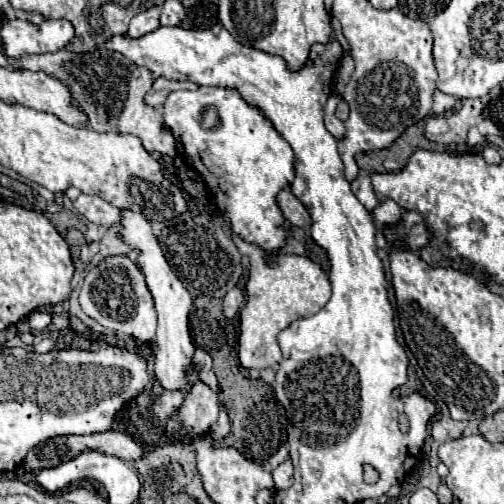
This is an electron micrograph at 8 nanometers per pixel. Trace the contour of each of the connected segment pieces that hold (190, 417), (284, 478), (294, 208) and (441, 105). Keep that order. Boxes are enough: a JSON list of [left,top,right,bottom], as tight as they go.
[[179,382,221,434],[273,462,293,490],[277,188,313,230],[433,90,457,114]]

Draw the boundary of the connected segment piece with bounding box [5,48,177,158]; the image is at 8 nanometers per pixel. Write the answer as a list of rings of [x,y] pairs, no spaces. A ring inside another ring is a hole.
[[[101,48],[101,50],[93,50],[93,52],[87,52],[87,54],[75,54],[75,52],[69,52],[69,50],[57,50],[57,52],[47,52],[47,54],[25,54],[25,56],[19,56],[19,58],[9,58],[5,54],[5,58],[17,66],[17,68],[29,68],[29,70],[43,70],[45,74],[53,76],[55,80],[63,82],[73,100],[81,106],[81,110],[87,114],[89,118],[89,128],[95,130],[95,132],[117,132],[117,134],[135,134],[141,142],[143,142],[143,148],[147,152],[159,152],[161,156],[169,156],[169,158],[175,158],[177,152],[175,152],[175,140],[169,132],[163,130],[163,118],[161,114],[155,110],[155,108],[149,108],[145,106],[143,102],[143,96],[147,94],[147,90],[151,88],[153,84],[153,74],[143,68],[143,66],[137,66],[135,62],[131,62],[129,58],[125,58],[123,54],[119,52],[111,52],[107,48]]]

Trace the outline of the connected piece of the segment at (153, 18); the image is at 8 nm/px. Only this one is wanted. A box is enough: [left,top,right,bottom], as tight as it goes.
[127,6,161,38]

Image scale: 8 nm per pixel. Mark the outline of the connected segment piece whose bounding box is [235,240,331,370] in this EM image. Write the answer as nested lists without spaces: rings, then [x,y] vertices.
[[[235,240],[241,254],[249,258],[249,280],[245,284],[245,304],[239,312],[239,362],[243,368],[269,368],[281,362],[281,348],[277,344],[277,334],[285,330],[291,322],[299,318],[309,318],[317,314],[331,296],[331,286],[327,274],[309,258],[279,254],[275,256],[277,266],[267,266],[263,260],[263,250],[255,244],[245,244]]]

